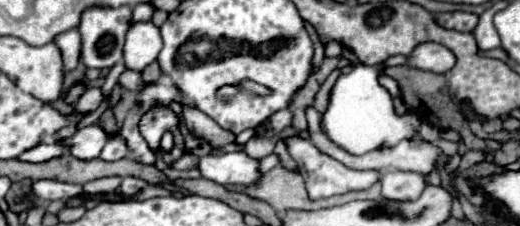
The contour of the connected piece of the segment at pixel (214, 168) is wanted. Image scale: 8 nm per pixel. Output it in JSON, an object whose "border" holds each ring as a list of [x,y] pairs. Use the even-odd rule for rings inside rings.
{"border":[[[245,152],[229,154],[209,154],[199,158],[197,168],[203,178],[217,184],[251,184],[261,174],[257,172],[257,160],[249,158]]]}

